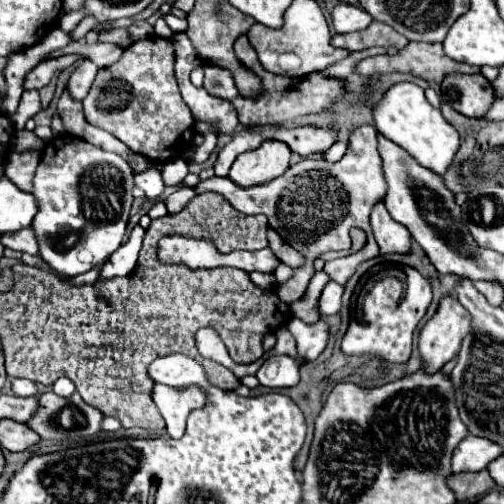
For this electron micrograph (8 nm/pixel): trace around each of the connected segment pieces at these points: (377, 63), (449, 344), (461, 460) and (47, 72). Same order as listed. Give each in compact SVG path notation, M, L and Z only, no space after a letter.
M411 41L405 49L401 49L397 55L389 57L389 55L377 55L377 57L365 57L363 61L359 61L355 65L355 73L359 75L373 75L373 73L411 73L415 77L421 77L429 83L441 83L445 75L449 73L481 73L481 67L473 67L473 65L465 65L459 61L453 61L451 57L445 55L443 45L441 43L417 43Z
M445 295L441 299L441 305L437 313L427 321L427 325L419 333L419 357L421 357L421 369L427 375L435 375L437 371L443 369L445 363L449 363L453 357L457 357L461 349L461 341L467 337L471 331L471 315L469 311L457 303L457 297Z
M467 435L453 451L451 473L483 471L487 467L487 463L491 463L491 459L499 457L501 453L503 453L503 449L495 447L495 443Z
M65 55L65 57L59 57L59 59L49 59L49 61L39 63L37 67L33 67L25 75L23 89L41 89L41 87L45 87L51 81L51 77L53 77L55 71L65 69L65 67L73 65L75 61L77 61L77 55Z

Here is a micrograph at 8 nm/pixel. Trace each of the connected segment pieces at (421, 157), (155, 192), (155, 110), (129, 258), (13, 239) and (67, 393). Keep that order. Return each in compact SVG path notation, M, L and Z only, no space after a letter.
M399 83L391 87L387 95L377 103L373 115L379 133L403 147L413 159L417 159L419 165L431 169L441 177L447 173L455 153L459 151L459 133L445 121L439 109L431 107L419 85Z
M149 167L145 173L137 175L137 177L135 177L135 185L145 191L145 197L147 197L147 199L157 199L157 197L165 191L161 173L155 171L153 167Z
M151 37L129 45L121 59L99 69L91 91L83 99L87 123L105 129L131 151L151 161L171 161L181 157L183 149L193 141L195 119L181 99L175 81L175 55L169 39Z
M137 225L137 227L131 231L127 243L123 243L123 245L111 255L111 259L103 265L101 279L125 277L125 275L129 275L129 273L135 269L135 265L137 265L137 255L139 255L139 251L141 251L141 243L143 243L143 235L145 235L145 231Z
M33 227L23 229L21 233L17 231L15 235L3 235L1 243L5 243L5 247L13 249L13 251L21 251L21 253L29 253L29 255L39 255L39 243L37 237L33 233Z
M61 377L61 379L57 379L53 383L53 393L57 393L59 397L67 399L67 397L71 397L75 393L75 385L67 377Z

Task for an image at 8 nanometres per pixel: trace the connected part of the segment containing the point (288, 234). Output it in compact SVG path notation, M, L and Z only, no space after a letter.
M363 125L353 133L347 155L337 163L299 161L297 165L289 167L279 179L251 189L235 187L235 183L231 183L227 177L211 177L207 181L201 181L195 191L219 193L241 213L265 215L269 227L275 229L285 243L289 243L305 257L305 263L293 271L291 279L275 287L275 293L283 303L301 299L315 273L313 263L321 253L349 249L349 231L353 227L359 227L367 233L367 261L377 257L377 243L371 233L369 215L373 207L385 199L387 183L377 151L377 131L369 125Z

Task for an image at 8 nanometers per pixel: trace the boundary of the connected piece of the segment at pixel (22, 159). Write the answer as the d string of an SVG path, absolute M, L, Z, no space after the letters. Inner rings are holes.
M11 153L5 163L5 177L21 191L33 193L33 175L39 165L37 153Z

